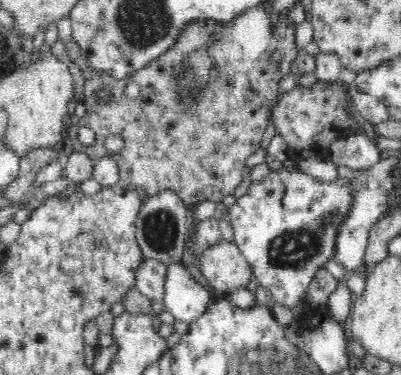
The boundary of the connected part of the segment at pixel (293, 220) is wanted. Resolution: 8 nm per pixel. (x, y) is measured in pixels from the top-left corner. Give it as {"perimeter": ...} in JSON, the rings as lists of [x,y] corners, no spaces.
{"perimeter":[[[278,170],[264,178],[260,184],[252,184],[248,188],[248,194],[236,199],[235,204],[230,208],[230,222],[234,228],[234,241],[246,256],[251,267],[255,280],[258,280],[272,296],[276,303],[293,308],[305,297],[309,285],[316,270],[322,269],[326,262],[334,256],[334,242],[338,226],[344,222],[348,210],[352,204],[352,186],[348,180],[336,180],[332,184],[316,182],[314,177],[294,170],[288,172]]]}

